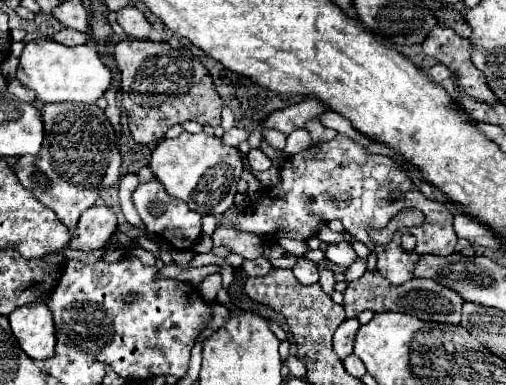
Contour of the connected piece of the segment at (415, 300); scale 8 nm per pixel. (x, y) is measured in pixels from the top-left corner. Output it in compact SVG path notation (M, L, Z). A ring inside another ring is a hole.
M377 270L375 272L365 272L357 280L345 280L347 288L343 292L343 308L347 318L355 318L363 310L371 312L403 312L417 316L421 320L429 322L449 322L449 324L459 324L461 322L461 304L463 298L455 290L441 286L435 280L409 280L405 284L391 284L387 278L383 278Z

